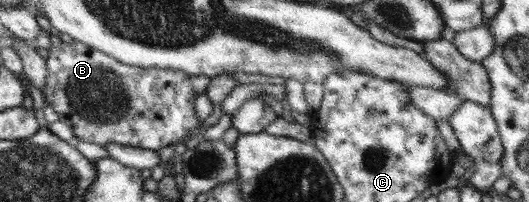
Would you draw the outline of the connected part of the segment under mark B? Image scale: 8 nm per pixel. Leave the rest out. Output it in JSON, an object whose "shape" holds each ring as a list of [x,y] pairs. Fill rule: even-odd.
{"shape":[[[49,31],[49,39],[51,45],[48,47],[47,73],[42,95],[44,101],[50,103],[59,116],[59,121],[71,127],[74,139],[82,139],[100,146],[113,141],[119,145],[160,150],[172,143],[187,141],[195,132],[198,134],[205,131],[199,126],[204,121],[196,117],[194,103],[198,94],[191,85],[188,73],[178,69],[127,65],[80,41],[63,42],[53,31]]]}

